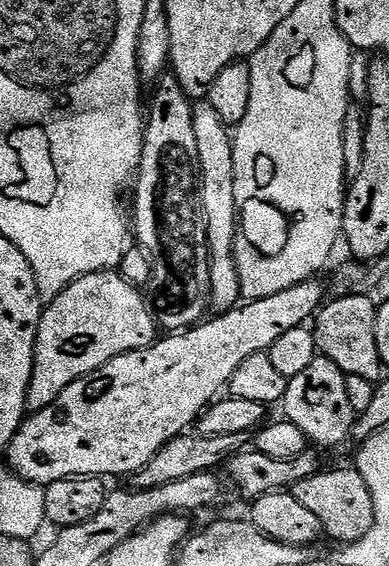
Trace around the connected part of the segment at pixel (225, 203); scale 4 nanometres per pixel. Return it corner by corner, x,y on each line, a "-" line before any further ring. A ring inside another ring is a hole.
208,102
193,105
195,143
199,153
201,171
201,201
209,247
209,303
218,313
238,307
242,299
239,270
235,262
235,238
237,237
237,203
235,202
235,154
230,125
224,124
215,114
215,106

